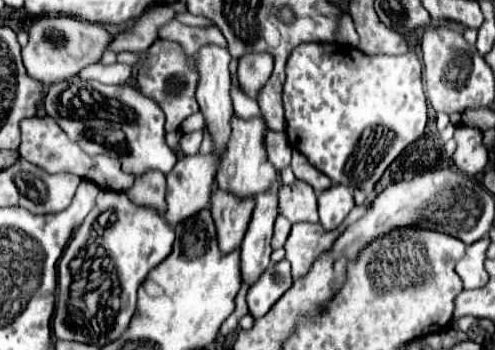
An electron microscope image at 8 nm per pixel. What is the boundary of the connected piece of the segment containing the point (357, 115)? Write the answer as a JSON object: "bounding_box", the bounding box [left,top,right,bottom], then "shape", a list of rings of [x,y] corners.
{"bounding_box":[284,44,426,194],"shape":[[[300,44],[292,50],[286,62],[284,110],[286,136],[308,162],[324,172],[332,184],[360,188],[366,194],[374,192],[374,184],[394,158],[426,128],[426,100],[422,90],[422,66],[410,50],[402,56],[366,56],[354,46],[344,44]]]}

